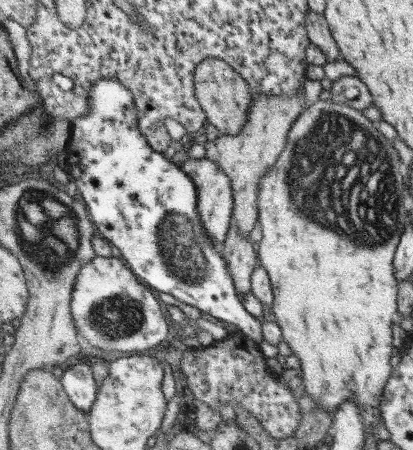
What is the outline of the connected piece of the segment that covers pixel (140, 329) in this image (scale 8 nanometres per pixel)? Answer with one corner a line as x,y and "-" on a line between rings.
117,254
114,257
96,255
90,263
82,267
77,276
77,284
73,290
72,311
76,320
78,334
87,339
87,344
105,350
150,350
162,344
168,336
168,320
162,312
164,304
138,280
138,275

